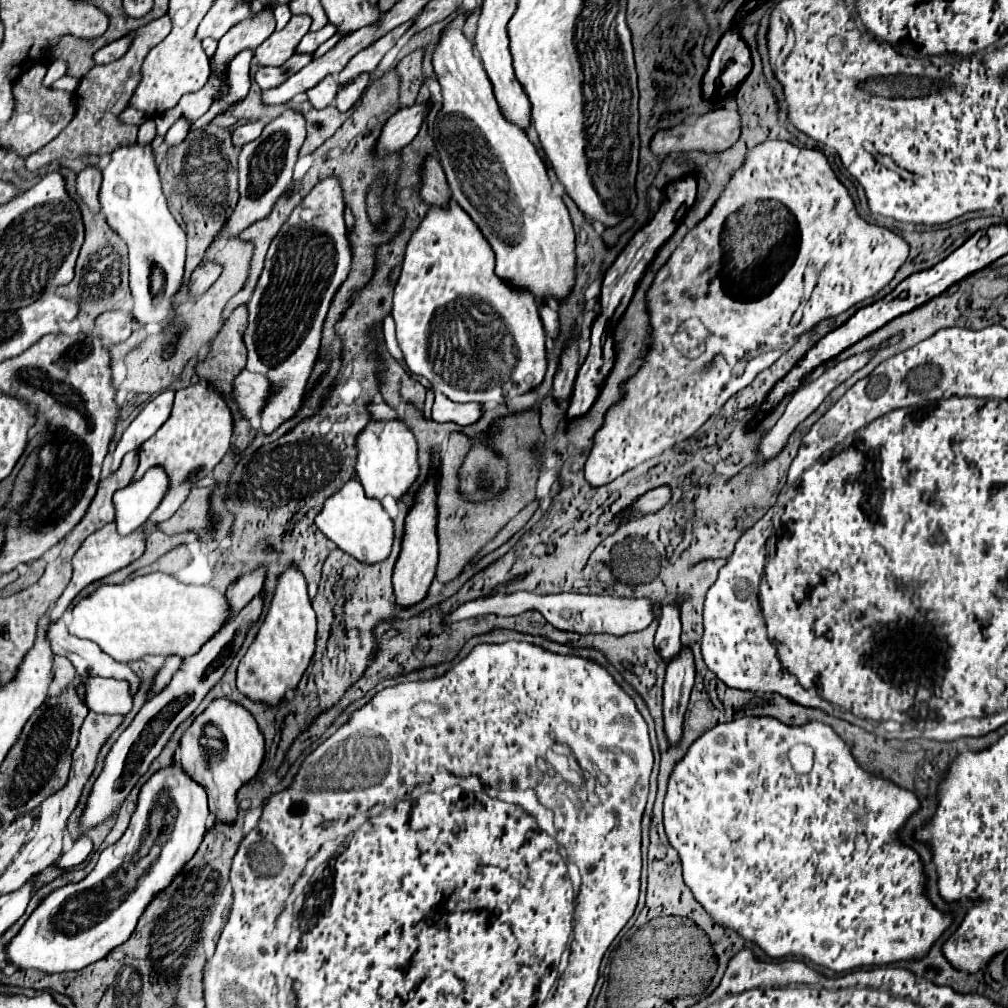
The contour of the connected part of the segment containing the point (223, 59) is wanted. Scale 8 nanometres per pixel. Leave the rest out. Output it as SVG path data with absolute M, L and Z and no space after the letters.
M273 5L271 9L259 9L255 19L247 19L241 21L239 25L233 25L227 31L227 35L219 39L219 49L213 57L213 65L225 69L239 51L259 47L259 43L263 43L275 31L273 9L275 9Z

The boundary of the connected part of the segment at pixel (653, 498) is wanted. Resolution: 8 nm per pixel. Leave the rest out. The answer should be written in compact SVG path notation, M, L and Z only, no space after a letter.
M659 487L659 489L651 489L649 493L645 493L643 497L639 497L639 501L635 501L633 511L627 511L621 515L623 521L633 519L635 515L647 515L653 511L659 511L667 501L671 499L671 491L669 487Z

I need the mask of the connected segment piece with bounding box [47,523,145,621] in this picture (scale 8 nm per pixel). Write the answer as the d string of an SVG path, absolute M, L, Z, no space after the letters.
M107 523L103 529L95 531L93 535L89 535L81 549L75 553L73 557L73 579L71 583L67 585L67 589L63 591L63 595L59 597L59 601L55 603L55 607L47 613L47 621L59 621L59 617L63 617L63 613L67 611L67 607L71 605L71 601L91 583L95 581L101 581L113 573L117 573L119 569L131 565L133 561L137 561L141 555L145 553L145 531L143 527L135 529L135 533L127 535L127 537L119 537L117 529L115 529L115 523Z

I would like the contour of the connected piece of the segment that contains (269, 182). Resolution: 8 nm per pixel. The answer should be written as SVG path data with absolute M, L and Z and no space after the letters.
M287 109L275 121L265 125L259 139L253 139L241 147L241 155L239 155L239 195L241 197L223 233L239 235L245 227L271 213L275 201L283 195L283 191L291 183L293 165L297 161L303 141L305 141L303 115L297 109Z

